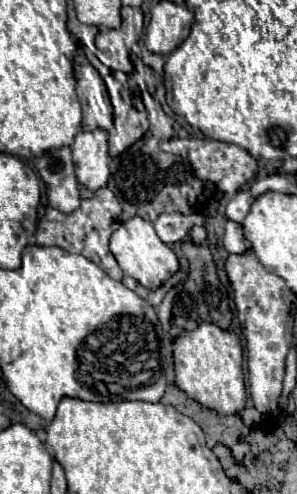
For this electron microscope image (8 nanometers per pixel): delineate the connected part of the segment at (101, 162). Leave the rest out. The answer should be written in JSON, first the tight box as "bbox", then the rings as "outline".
{"bbox":[71,130,109,190],"outline":[[[79,130],[71,146],[77,180],[89,190],[107,186],[109,180],[109,154],[105,130]]]}

